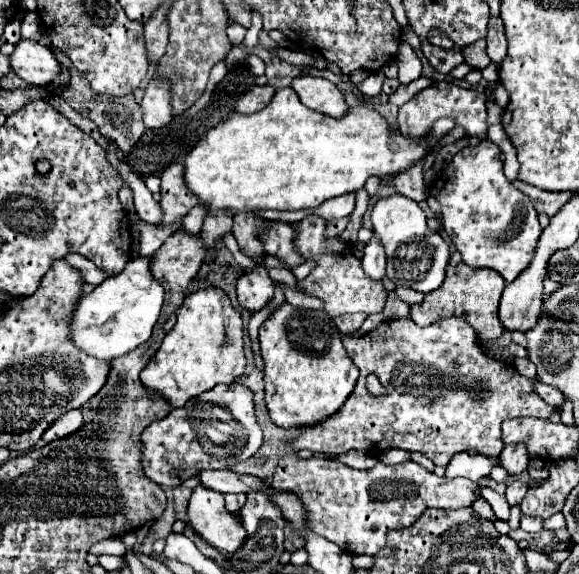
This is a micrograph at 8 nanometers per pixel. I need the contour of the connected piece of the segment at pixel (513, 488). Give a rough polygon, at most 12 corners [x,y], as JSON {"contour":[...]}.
{"contour":[[522,482],[506,486],[506,500],[510,506],[520,504],[526,490]]}

